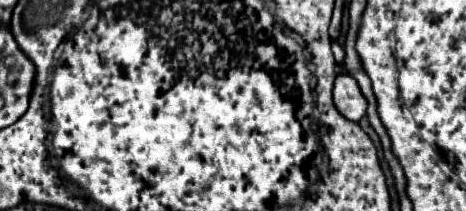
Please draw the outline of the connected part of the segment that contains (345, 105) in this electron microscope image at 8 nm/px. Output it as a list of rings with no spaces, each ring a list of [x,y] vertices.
[[[347,74],[337,76],[335,80],[335,88],[333,88],[333,100],[337,110],[349,118],[349,120],[359,120],[365,110],[367,110],[367,100],[363,98],[363,94],[359,92],[359,84],[355,84],[355,80]]]

